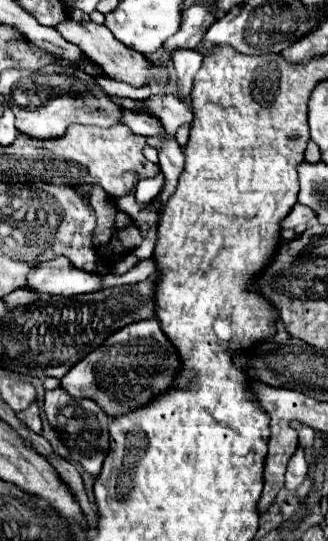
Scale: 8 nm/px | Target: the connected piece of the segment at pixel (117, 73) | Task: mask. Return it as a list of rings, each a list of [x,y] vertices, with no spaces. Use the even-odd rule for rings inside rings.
[[[68,19],[62,25],[58,25],[56,31],[60,31],[66,41],[72,41],[74,45],[80,45],[80,49],[92,61],[96,61],[96,65],[100,65],[114,81],[122,81],[122,83],[128,83],[132,87],[144,87],[144,85],[150,85],[150,83],[162,85],[170,79],[170,71],[164,65],[154,63],[150,57],[146,57],[142,53],[136,53],[132,49],[124,49],[124,45],[120,45],[104,25],[96,25],[92,21],[82,25],[82,23],[76,23],[74,19]]]

